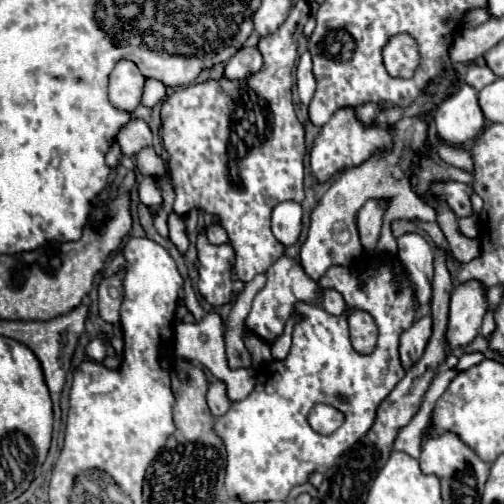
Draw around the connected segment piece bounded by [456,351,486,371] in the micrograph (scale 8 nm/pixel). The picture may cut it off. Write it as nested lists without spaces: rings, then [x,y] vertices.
[[[474,351],[474,353],[464,353],[464,355],[460,357],[460,361],[458,361],[456,369],[458,369],[458,371],[466,371],[468,367],[472,367],[472,365],[476,365],[476,363],[484,361],[484,359],[486,359],[486,357],[484,357],[482,353],[478,353],[478,351]]]

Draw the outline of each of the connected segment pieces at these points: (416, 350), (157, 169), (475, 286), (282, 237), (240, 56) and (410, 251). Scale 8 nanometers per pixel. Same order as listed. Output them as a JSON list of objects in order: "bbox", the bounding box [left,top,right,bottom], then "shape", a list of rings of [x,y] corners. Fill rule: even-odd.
[{"bbox":[400,315,432,369],"shape":[[[430,315],[414,321],[414,325],[400,335],[400,359],[406,369],[422,357],[430,335],[432,335],[432,317]]]},{"bbox":[136,147,164,183],"shape":[[[144,147],[138,155],[136,155],[136,167],[142,175],[154,175],[156,183],[162,183],[162,175],[164,175],[164,161],[156,155],[156,151],[152,147]]]},{"bbox":[446,281,488,349],"shape":[[[468,281],[452,291],[450,317],[446,329],[448,349],[472,343],[482,325],[482,317],[488,309],[486,289],[478,281]]]},{"bbox":[272,201,302,245],"shape":[[[282,201],[272,211],[272,233],[282,245],[294,245],[302,231],[302,207],[294,201]]]},{"bbox":[224,47,262,79],"shape":[[[242,47],[228,61],[224,75],[228,79],[246,79],[248,75],[256,73],[260,67],[262,67],[262,55],[258,53],[258,47]]]},{"bbox":[397,233,434,305],"shape":[[[406,233],[397,240],[397,256],[406,265],[418,305],[430,303],[434,277],[434,248],[418,233]]]}]

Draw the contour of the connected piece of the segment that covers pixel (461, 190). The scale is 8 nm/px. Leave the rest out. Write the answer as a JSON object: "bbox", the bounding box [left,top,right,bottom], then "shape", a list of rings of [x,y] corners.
{"bbox":[432,181,474,217],"shape":[[[454,181],[436,183],[432,187],[432,193],[436,197],[444,199],[450,205],[450,209],[456,213],[456,217],[470,217],[470,215],[474,215],[472,203],[470,203],[470,195],[472,195],[470,185],[454,183]]]}

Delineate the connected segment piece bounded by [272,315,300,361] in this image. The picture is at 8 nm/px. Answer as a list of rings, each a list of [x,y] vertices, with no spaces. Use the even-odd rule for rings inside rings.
[[[294,315],[294,317],[290,317],[290,321],[286,323],[286,329],[284,329],[284,333],[272,343],[272,357],[274,359],[278,359],[278,361],[282,361],[284,357],[286,357],[286,353],[290,351],[290,335],[292,335],[292,329],[294,329],[294,325],[296,325],[296,321],[300,321],[300,315]]]

